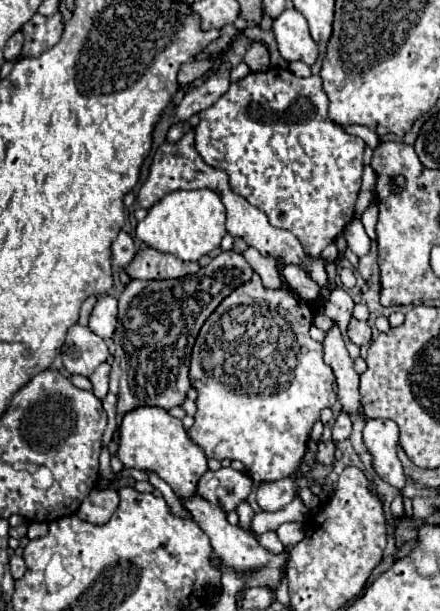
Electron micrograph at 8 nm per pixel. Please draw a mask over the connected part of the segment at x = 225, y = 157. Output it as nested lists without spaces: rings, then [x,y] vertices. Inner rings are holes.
[[[273,67],[263,73],[249,73],[237,83],[231,83],[229,91],[215,105],[199,113],[201,121],[195,129],[195,147],[201,159],[211,167],[223,169],[229,175],[233,193],[261,209],[273,227],[291,231],[313,257],[331,245],[353,219],[365,167],[365,141],[347,135],[341,125],[333,123],[327,117],[327,107],[329,101],[319,75],[301,79],[289,69]]]

